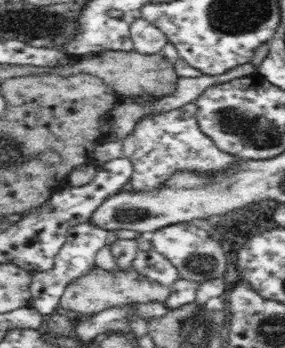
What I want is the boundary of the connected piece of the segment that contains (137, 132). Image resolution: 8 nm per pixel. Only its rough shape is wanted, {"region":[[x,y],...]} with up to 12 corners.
{"region":[[197,105],[150,114],[123,139],[130,185],[242,161],[200,130]]}

